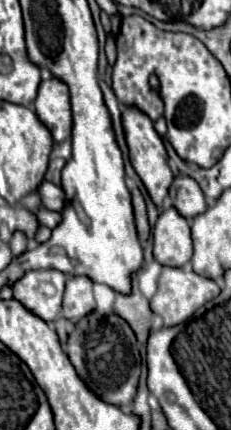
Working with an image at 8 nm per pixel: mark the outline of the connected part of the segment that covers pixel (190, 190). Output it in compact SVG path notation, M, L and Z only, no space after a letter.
M177 174L173 178L173 184L169 188L169 198L171 198L173 206L179 210L179 214L183 214L187 220L191 220L195 214L201 214L203 210L207 210L203 190L199 188L199 184L193 178L189 178L185 174Z

